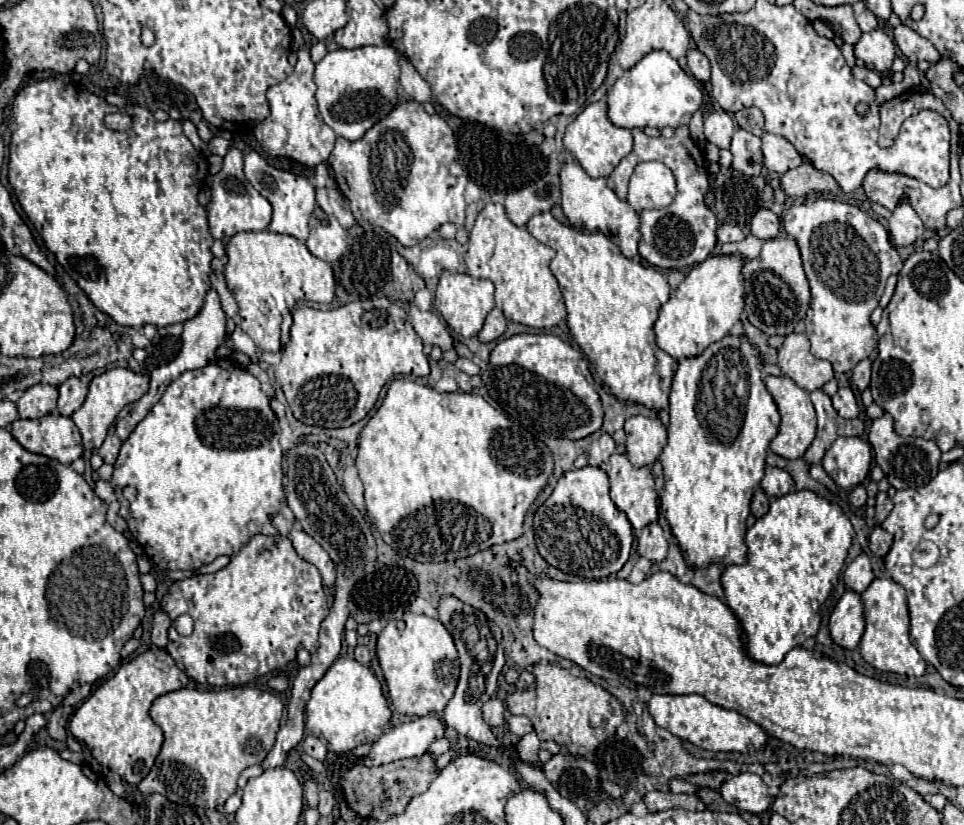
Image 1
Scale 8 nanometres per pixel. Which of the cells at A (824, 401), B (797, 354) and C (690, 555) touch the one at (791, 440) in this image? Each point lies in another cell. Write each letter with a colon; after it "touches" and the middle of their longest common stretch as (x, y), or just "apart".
A: touches (816, 423)
B: touches (795, 383)
C: touches (777, 410)

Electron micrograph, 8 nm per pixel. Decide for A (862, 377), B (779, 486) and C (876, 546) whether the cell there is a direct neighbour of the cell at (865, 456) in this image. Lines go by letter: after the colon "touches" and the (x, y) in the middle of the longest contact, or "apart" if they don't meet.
A: apart
B: apart
C: apart

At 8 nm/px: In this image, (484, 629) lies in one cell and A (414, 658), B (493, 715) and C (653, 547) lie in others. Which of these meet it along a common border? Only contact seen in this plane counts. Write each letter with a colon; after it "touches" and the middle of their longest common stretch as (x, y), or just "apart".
A: touches (458, 660)
B: touches (482, 716)
C: apart

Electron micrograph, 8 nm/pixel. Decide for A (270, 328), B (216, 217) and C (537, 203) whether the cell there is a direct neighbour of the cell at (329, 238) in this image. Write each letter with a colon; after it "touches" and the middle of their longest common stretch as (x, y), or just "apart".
A: touches (315, 255)
B: apart
C: apart

